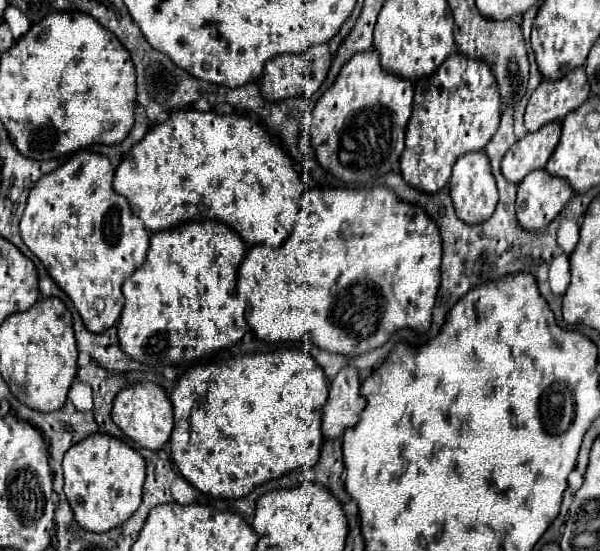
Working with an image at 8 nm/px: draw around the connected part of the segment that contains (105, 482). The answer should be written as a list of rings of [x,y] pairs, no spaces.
[[[95,432],[77,442],[63,458],[65,494],[69,498],[75,520],[89,532],[107,532],[127,522],[141,504],[145,482],[145,458],[123,440]]]

